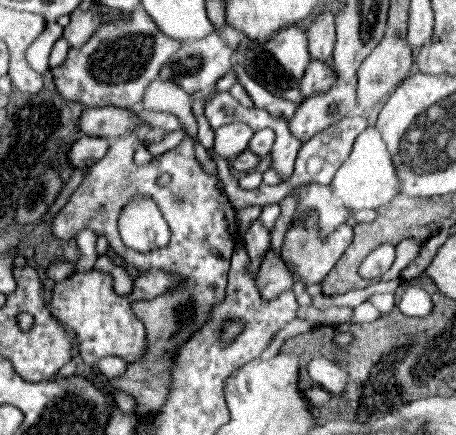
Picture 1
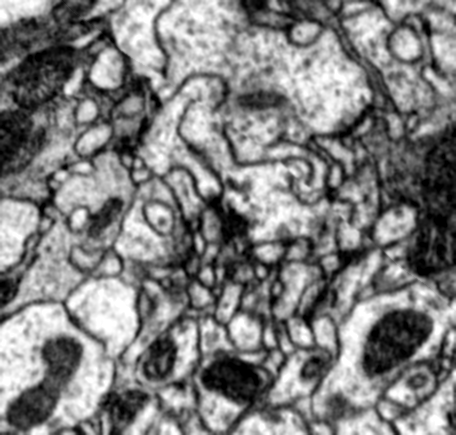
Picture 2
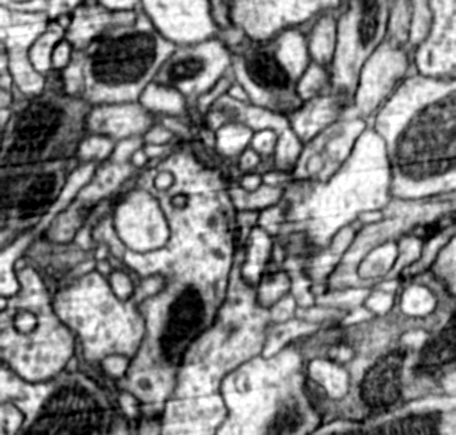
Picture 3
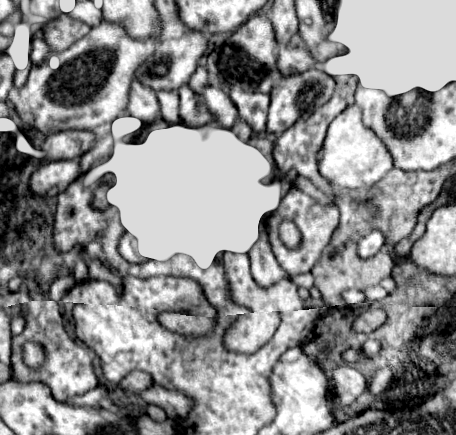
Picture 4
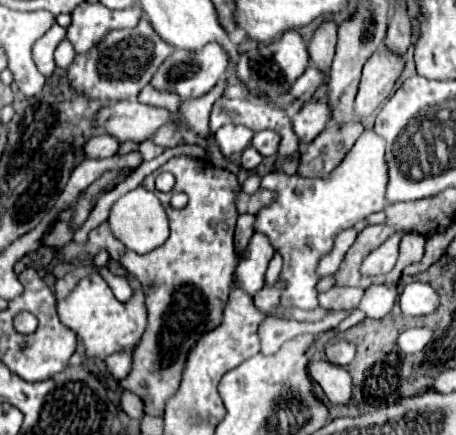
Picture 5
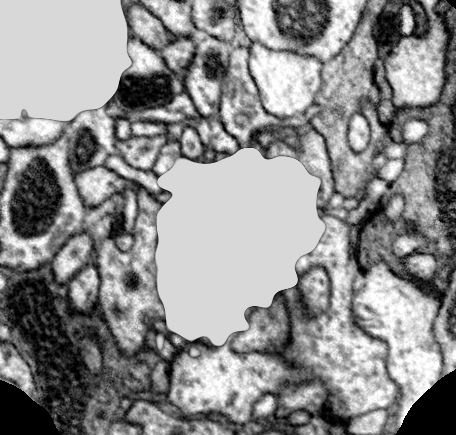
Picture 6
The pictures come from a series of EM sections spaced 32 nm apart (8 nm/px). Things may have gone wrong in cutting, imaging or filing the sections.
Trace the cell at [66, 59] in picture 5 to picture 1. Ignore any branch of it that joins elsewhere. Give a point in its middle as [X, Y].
[58, 56]

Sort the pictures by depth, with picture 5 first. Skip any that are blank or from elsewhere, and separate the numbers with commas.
5, 3, 1, 6, 4, 2

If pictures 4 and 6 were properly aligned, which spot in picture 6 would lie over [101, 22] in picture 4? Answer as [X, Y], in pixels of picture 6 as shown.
[10, 149]

